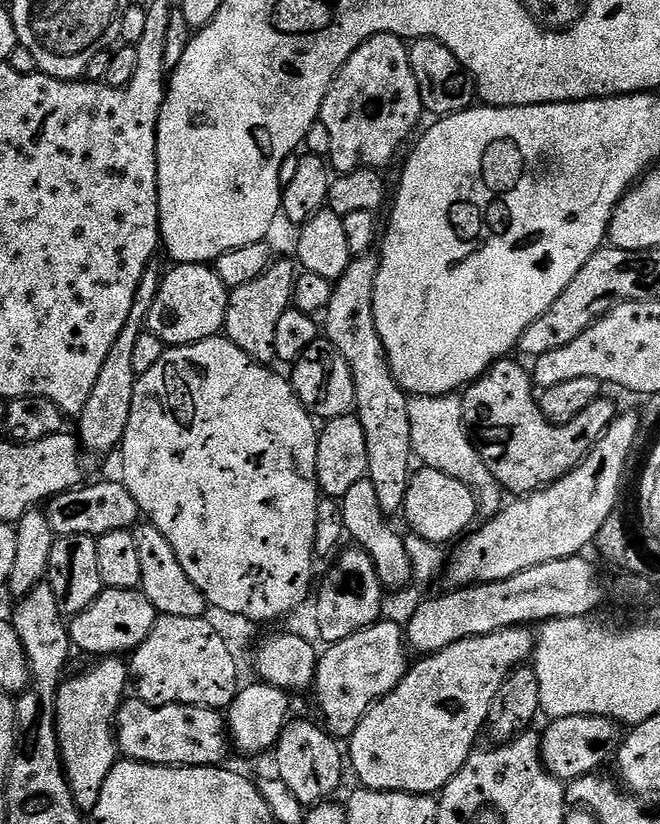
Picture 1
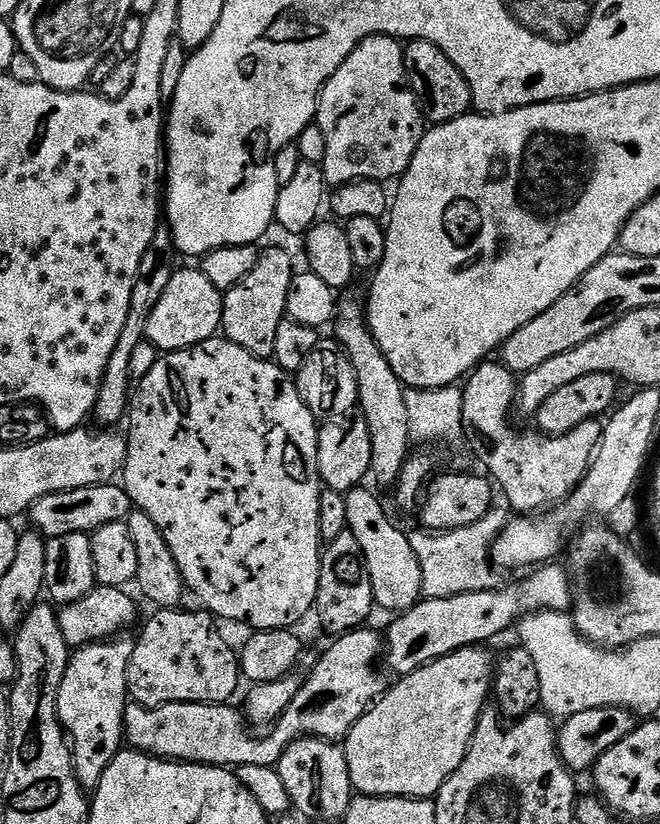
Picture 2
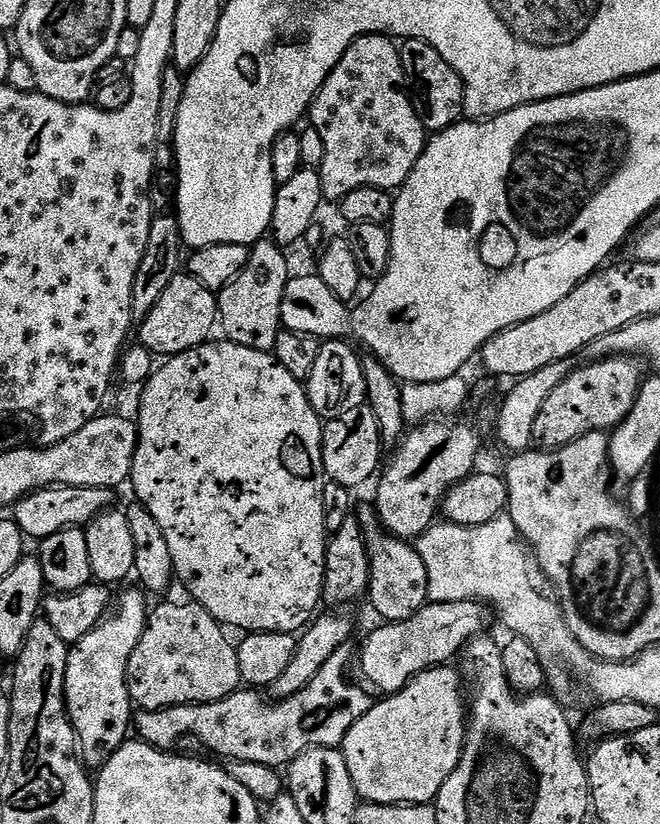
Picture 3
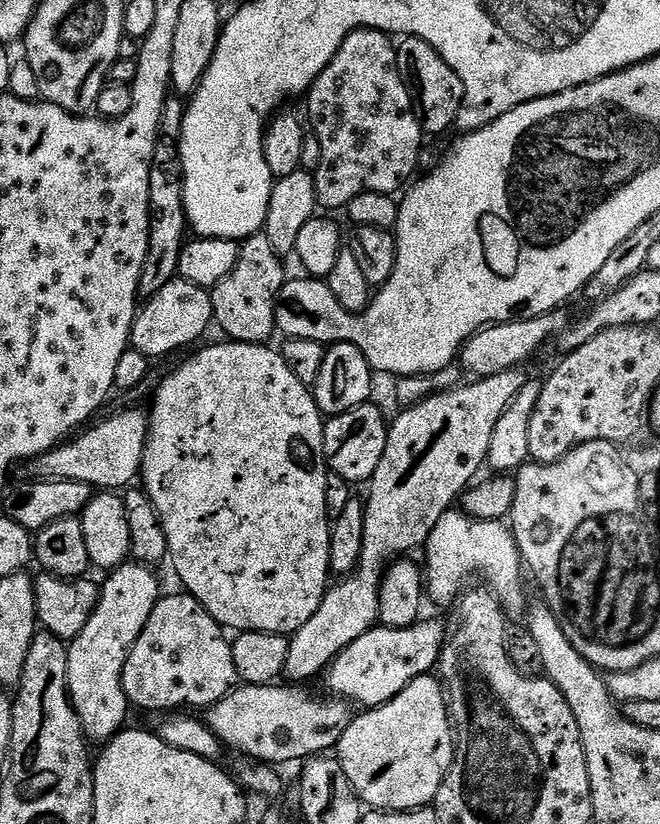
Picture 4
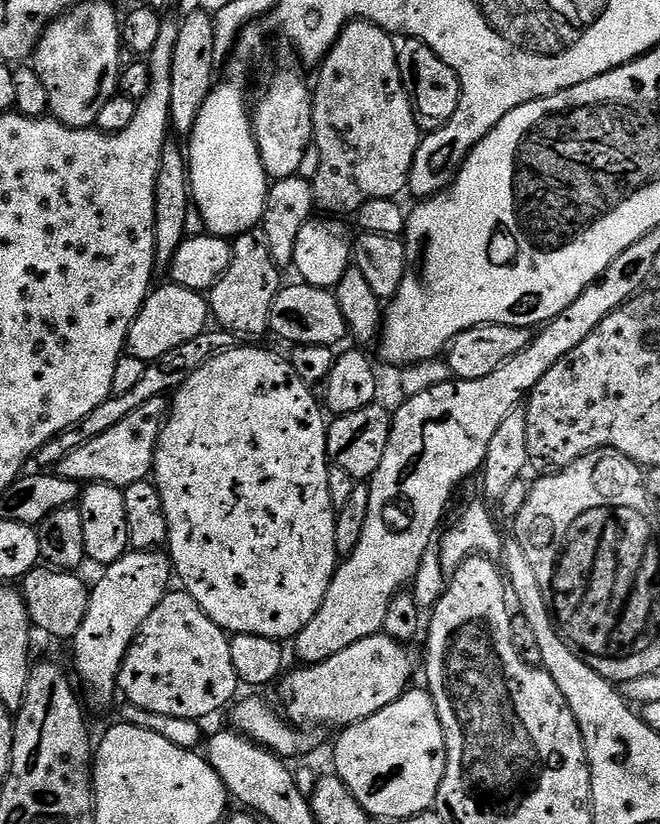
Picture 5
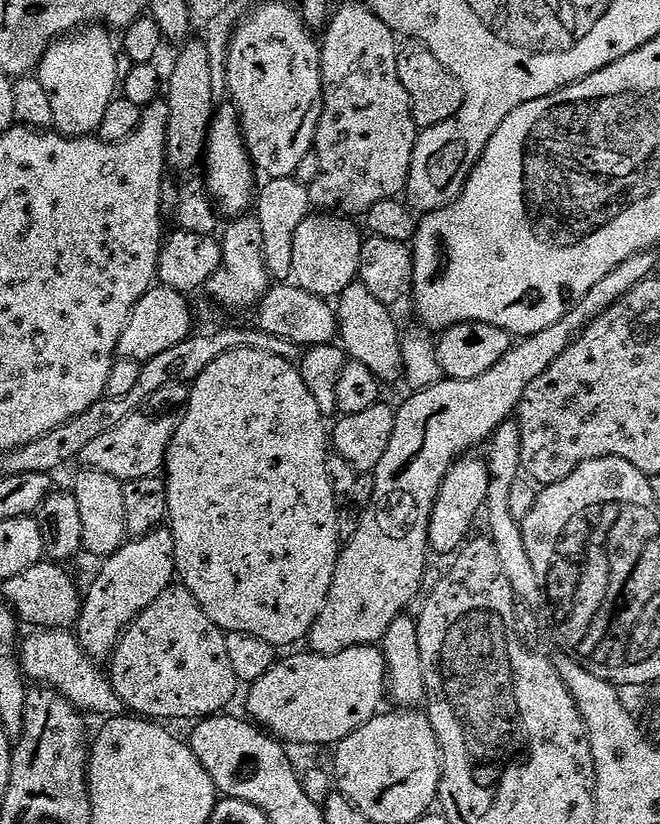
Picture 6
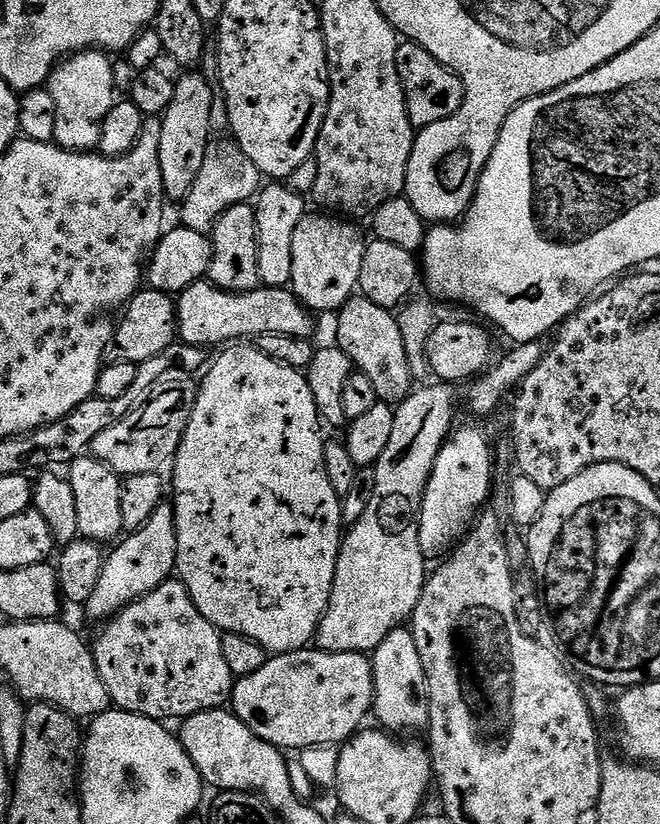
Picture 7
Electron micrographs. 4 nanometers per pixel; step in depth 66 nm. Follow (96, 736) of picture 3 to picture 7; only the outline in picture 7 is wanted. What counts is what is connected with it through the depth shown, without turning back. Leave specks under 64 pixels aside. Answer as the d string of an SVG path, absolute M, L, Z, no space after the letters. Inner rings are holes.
M171 503L160 504L158 510L146 526L142 526L138 531L125 535L123 539L115 545L113 552L107 553L102 574L98 578L98 586L94 586L94 594L90 594L86 611L92 620L107 622L112 617L119 615L125 608L132 605L141 596L149 596L158 586L162 586L168 580L173 579L176 572L176 509Z

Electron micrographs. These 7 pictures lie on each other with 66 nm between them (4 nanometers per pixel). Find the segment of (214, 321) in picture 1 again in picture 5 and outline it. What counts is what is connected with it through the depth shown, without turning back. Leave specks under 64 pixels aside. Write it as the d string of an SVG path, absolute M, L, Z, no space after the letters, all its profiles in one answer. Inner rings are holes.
M171 282L153 287L144 300L138 318L128 331L127 351L131 355L142 358L146 362L154 362L162 358L162 354L175 350L178 346L186 346L190 338L198 338L210 324L210 309L203 295L194 290L186 290L186 286L178 286Z

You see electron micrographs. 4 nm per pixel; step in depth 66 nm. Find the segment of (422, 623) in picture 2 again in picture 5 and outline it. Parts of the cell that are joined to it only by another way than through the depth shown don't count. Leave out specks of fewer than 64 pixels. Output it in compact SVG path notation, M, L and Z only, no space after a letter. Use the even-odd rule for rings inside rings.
M381 634L362 638L362 642L354 642L354 646L346 646L346 650L334 654L334 658L326 658L326 662L296 666L296 669L292 673L289 671L278 684L280 700L284 703L283 715L297 726L329 724L330 727L336 728L335 730L343 730L350 724L370 718L370 714L378 714L378 710L390 706L390 702L407 692L413 683L412 656L404 648L407 647L393 636Z

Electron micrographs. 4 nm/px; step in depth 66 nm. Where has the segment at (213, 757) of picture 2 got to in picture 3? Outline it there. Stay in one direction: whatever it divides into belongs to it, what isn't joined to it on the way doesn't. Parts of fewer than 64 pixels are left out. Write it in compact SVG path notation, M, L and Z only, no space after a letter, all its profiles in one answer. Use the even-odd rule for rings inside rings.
M346 643L334 650L334 654L330 654L330 659L326 661L326 666L322 666L322 670L318 670L318 674L310 678L308 685L290 698L273 702L259 691L237 690L226 698L209 704L179 704L173 708L160 708L149 712L140 710L134 716L135 735L144 743L165 750L175 749L175 744L183 736L193 736L202 747L209 748L216 756L221 756L216 757L221 761L258 762L261 766L270 766L277 770L287 769L292 760L298 758L298 754L311 748L340 748L354 722L361 720L374 703L373 697L368 697L367 687L359 688L354 681L348 680L348 667L351 664L353 667L354 664L352 647L351 643Z

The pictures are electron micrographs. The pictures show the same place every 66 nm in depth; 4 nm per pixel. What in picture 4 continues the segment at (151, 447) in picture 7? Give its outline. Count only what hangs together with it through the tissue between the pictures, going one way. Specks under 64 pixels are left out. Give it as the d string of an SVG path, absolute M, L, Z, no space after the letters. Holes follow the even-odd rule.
M132 408L121 416L112 416L109 420L102 421L101 424L93 423L75 438L36 457L34 467L37 477L49 480L73 480L91 484L96 490L127 489L139 477L140 467L144 461L148 441L148 418L149 413L145 409L143 412L140 408Z

